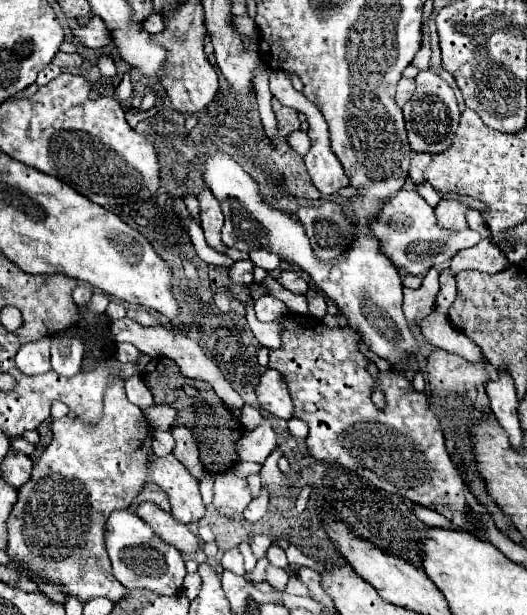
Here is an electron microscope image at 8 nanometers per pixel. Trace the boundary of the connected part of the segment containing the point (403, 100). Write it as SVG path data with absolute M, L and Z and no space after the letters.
M401 78L399 84L397 84L397 94L395 94L395 104L399 108L403 108L403 104L407 104L407 100L413 96L415 92L415 80L407 80L407 78Z

